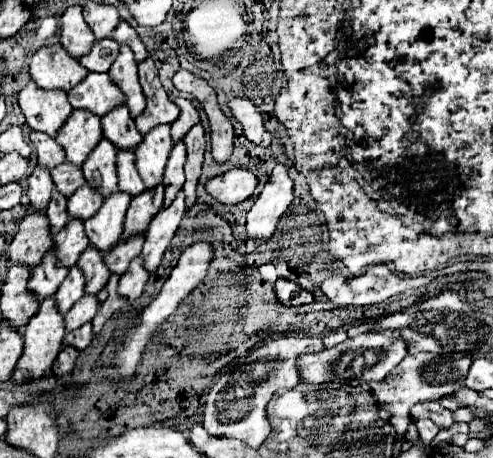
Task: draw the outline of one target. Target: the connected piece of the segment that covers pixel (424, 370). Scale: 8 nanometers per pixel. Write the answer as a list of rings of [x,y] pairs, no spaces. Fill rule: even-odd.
[[[420,352],[420,354],[408,354],[400,366],[388,374],[382,382],[372,382],[370,388],[374,392],[376,402],[386,408],[388,412],[392,412],[392,420],[390,424],[396,428],[396,438],[404,440],[410,418],[408,412],[414,404],[418,402],[430,402],[430,400],[440,400],[444,396],[454,394],[456,390],[460,390],[460,386],[464,384],[464,378],[470,370],[472,360],[468,356],[464,358],[450,358],[450,356],[440,356],[440,354],[432,354],[432,352]]]

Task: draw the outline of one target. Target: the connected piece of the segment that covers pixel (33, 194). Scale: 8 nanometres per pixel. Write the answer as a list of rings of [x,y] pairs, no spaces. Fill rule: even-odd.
[[[34,168],[34,172],[28,176],[30,206],[38,212],[46,212],[52,190],[54,190],[54,186],[50,182],[50,172],[44,168]]]

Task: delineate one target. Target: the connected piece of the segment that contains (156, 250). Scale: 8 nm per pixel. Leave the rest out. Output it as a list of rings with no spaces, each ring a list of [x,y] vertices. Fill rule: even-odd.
[[[180,192],[176,196],[176,200],[168,208],[160,210],[154,216],[154,220],[150,222],[150,228],[146,232],[144,250],[140,254],[142,260],[144,260],[144,268],[148,272],[156,272],[158,270],[158,266],[162,262],[162,256],[164,256],[166,248],[170,246],[170,240],[176,234],[184,212],[186,212],[186,204],[184,204],[184,194]]]

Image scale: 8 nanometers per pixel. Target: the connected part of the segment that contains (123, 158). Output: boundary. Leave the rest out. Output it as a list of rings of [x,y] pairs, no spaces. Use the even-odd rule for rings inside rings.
[[[120,150],[116,164],[118,164],[118,190],[124,190],[130,196],[142,194],[146,188],[144,188],[144,182],[136,170],[134,152]]]

